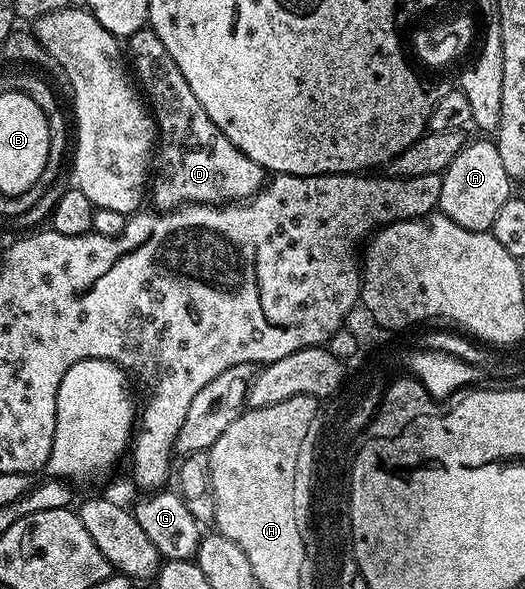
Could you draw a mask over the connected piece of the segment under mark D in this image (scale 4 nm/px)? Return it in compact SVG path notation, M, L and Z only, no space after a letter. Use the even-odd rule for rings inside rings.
M147 27L136 31L134 36L129 38L128 53L132 58L133 68L136 70L137 84L152 106L152 116L156 126L156 156L152 161L153 208L165 211L181 205L242 203L253 197L264 184L262 166L248 159L248 155L244 155L244 151L237 149L220 131L220 127L216 127L216 123L208 119L208 111L200 107L200 99L192 95L192 87L188 87L188 79L184 79L180 67L176 67L176 59L168 55L168 47L160 43L153 29Z

